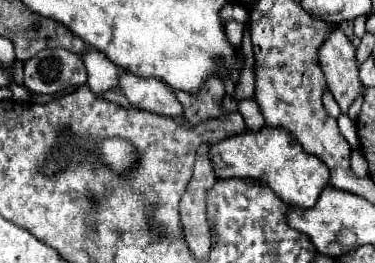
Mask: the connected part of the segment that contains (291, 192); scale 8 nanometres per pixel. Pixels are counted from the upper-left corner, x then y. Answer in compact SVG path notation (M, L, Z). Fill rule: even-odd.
M284 129L246 131L242 135L228 137L210 147L210 161L218 179L228 177L252 177L274 189L280 199L294 207L312 207L322 189L330 185L330 169L322 161L302 149L302 145Z

